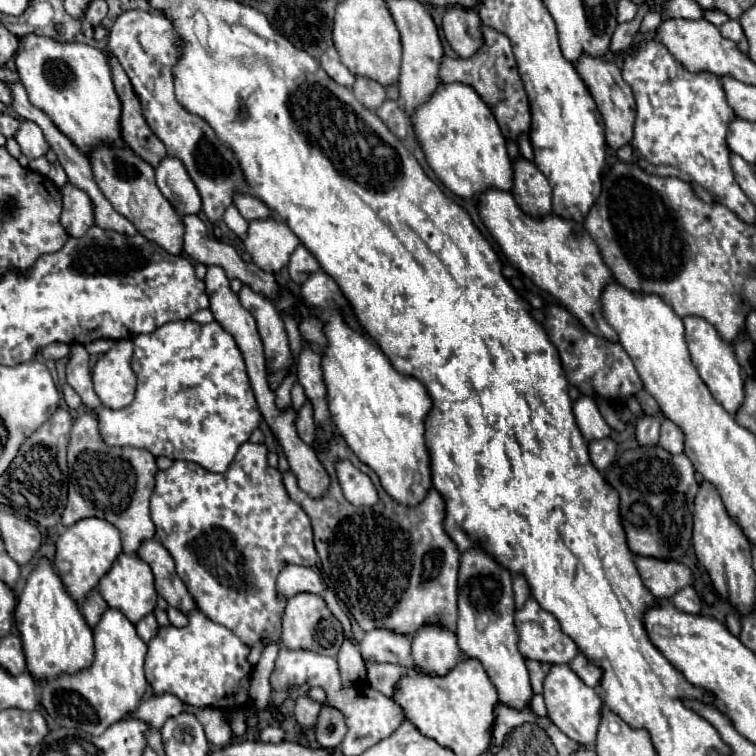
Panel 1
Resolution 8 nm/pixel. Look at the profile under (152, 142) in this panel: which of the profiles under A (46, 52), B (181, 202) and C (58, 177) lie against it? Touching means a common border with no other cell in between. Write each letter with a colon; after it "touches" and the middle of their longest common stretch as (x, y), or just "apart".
A: touches (118, 100)
B: touches (160, 161)
C: apart

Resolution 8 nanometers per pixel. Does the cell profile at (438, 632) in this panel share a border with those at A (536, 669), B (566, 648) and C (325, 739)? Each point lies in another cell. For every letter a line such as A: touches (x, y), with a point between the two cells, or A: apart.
A: apart
B: apart
C: apart

